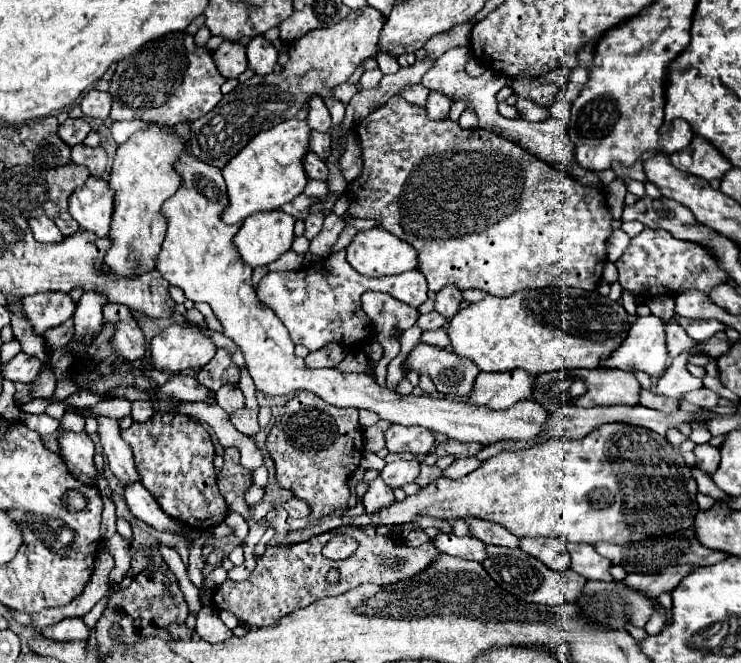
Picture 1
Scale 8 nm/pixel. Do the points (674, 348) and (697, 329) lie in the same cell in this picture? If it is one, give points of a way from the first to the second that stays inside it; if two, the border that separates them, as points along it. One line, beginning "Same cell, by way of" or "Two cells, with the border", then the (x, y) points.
Two cells, with the border (675, 318), (676, 322), (687, 332), (687, 335), (690, 335), (691, 339), (694, 339), (697, 342)

